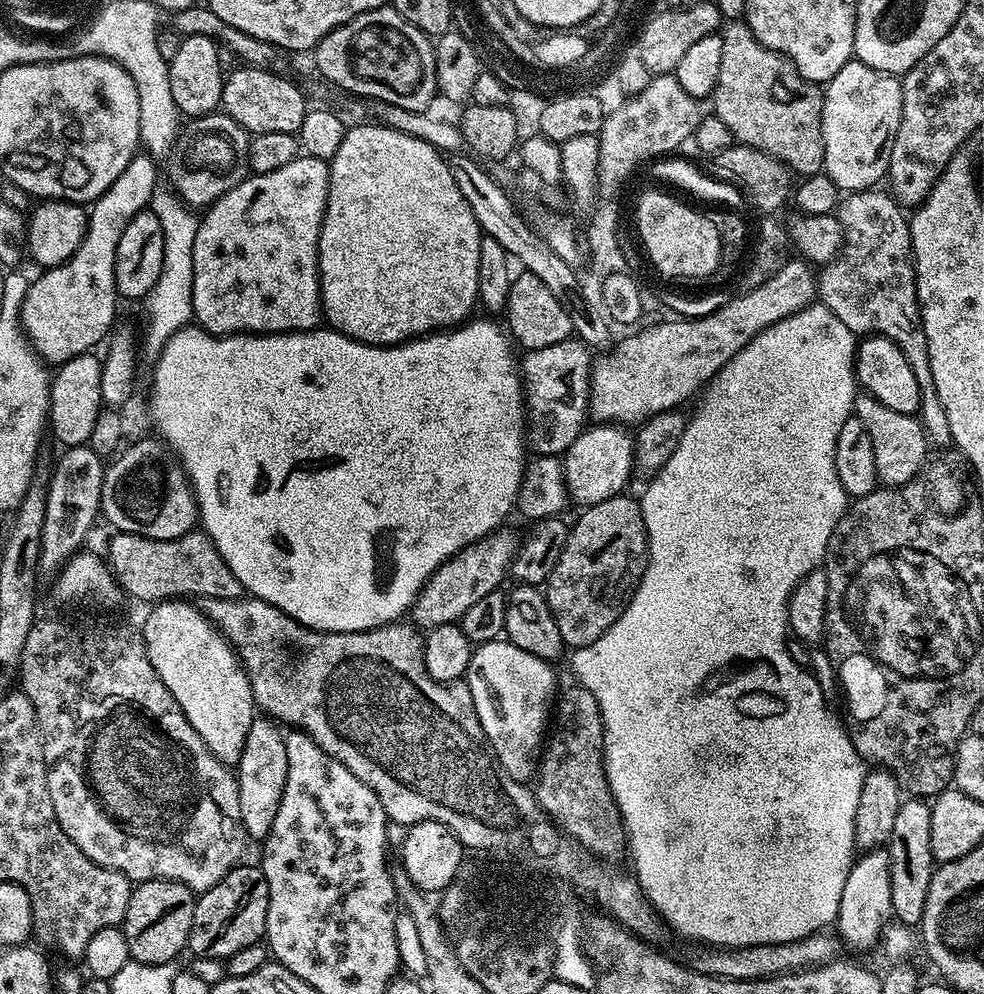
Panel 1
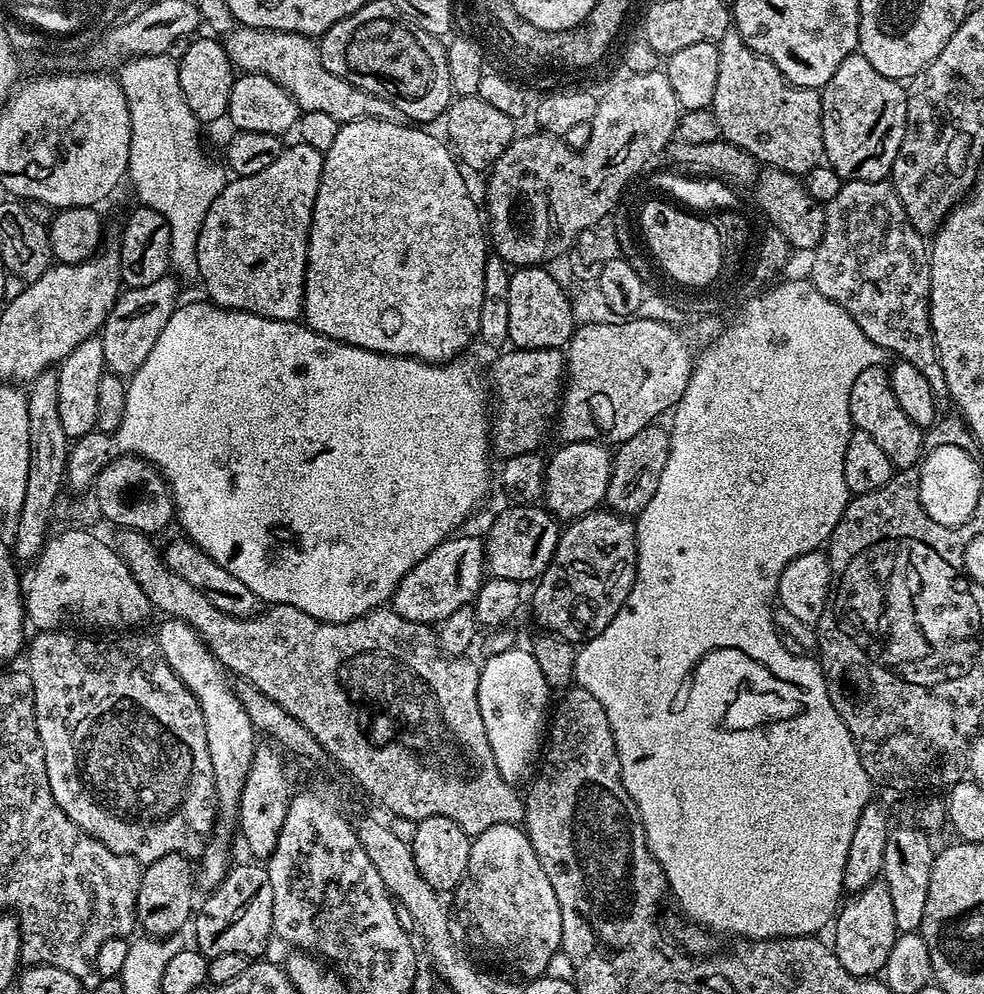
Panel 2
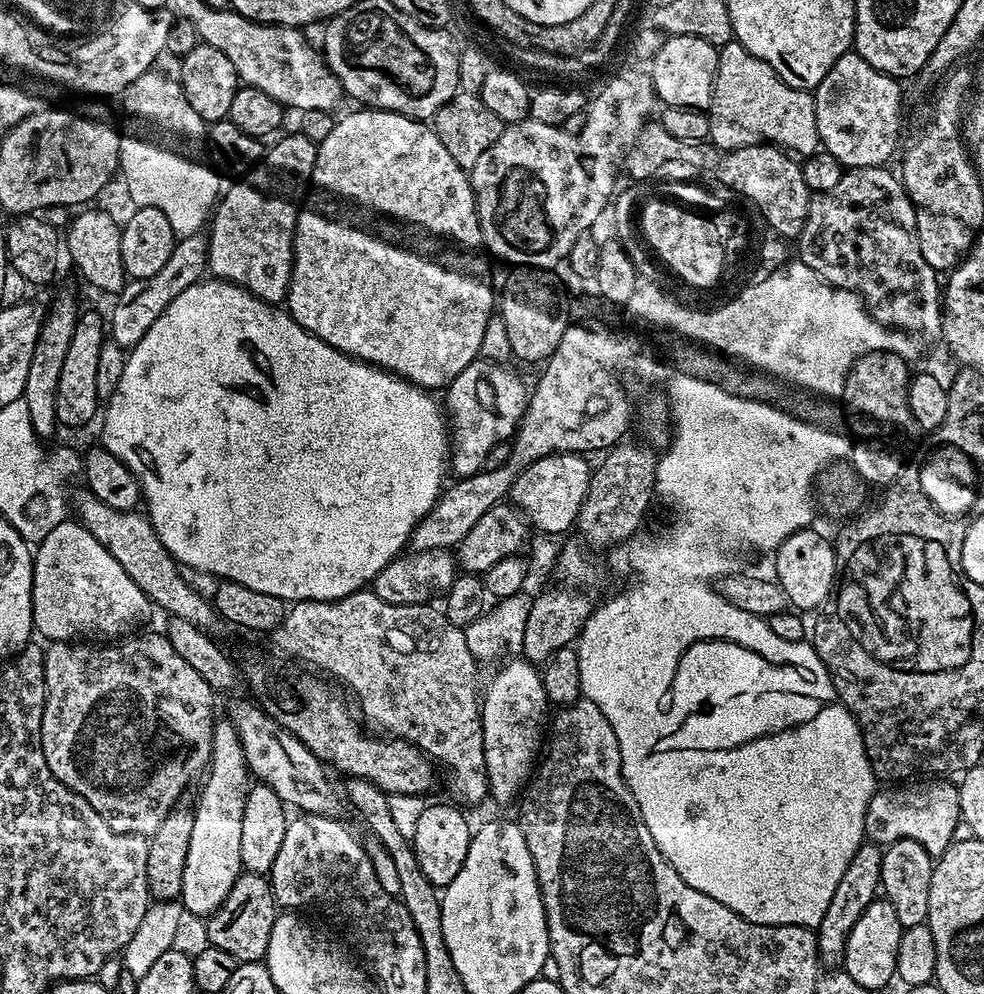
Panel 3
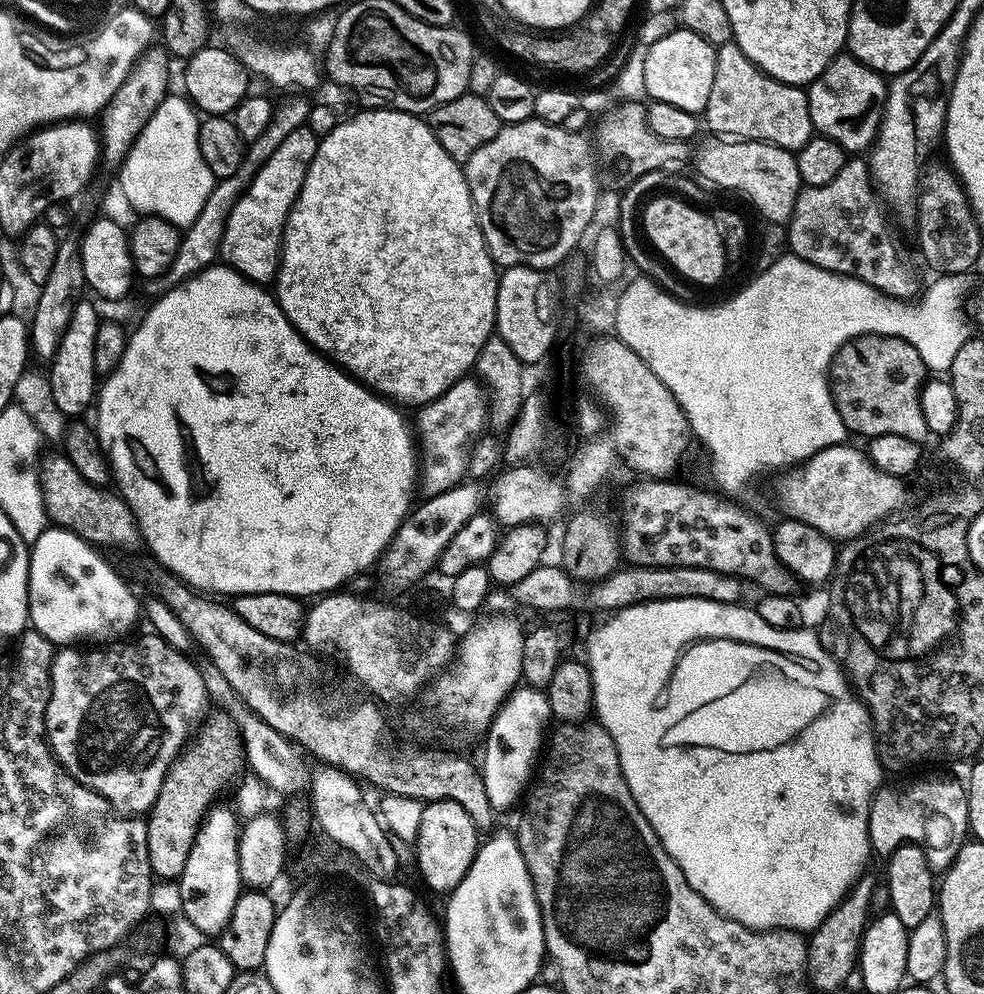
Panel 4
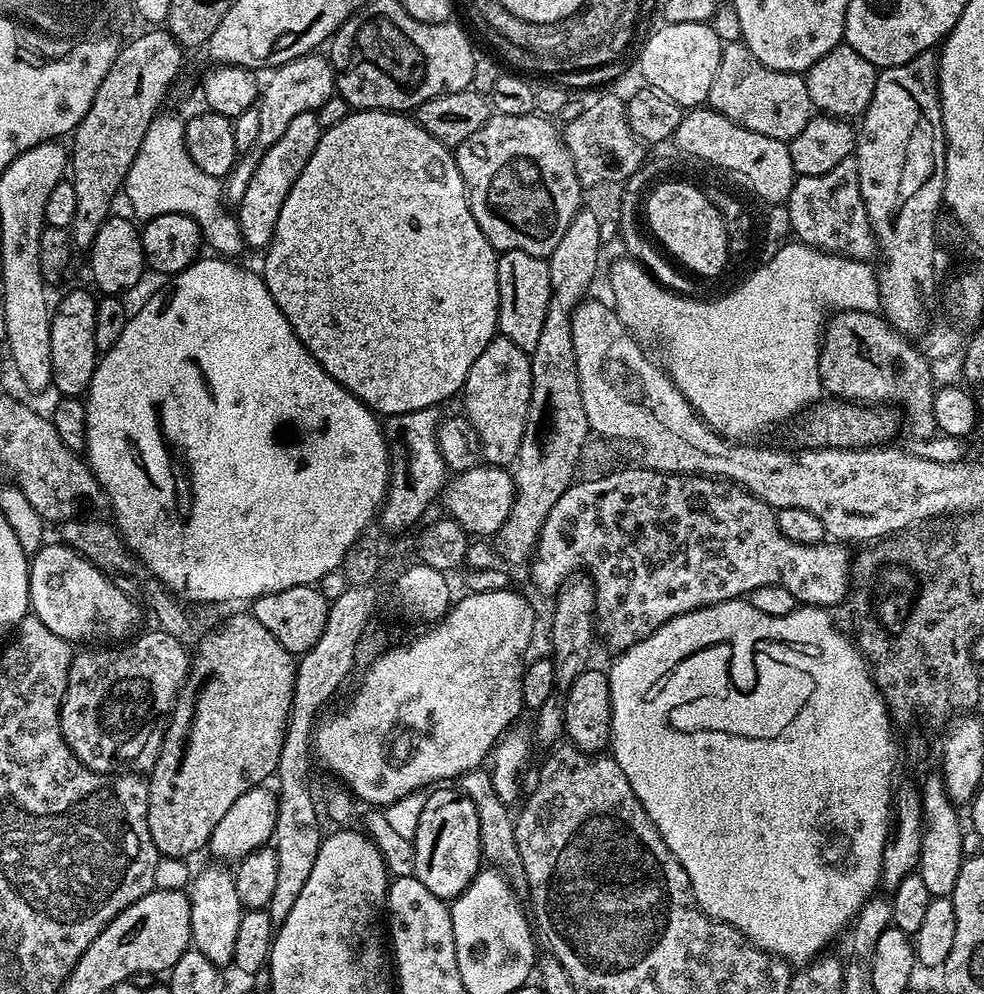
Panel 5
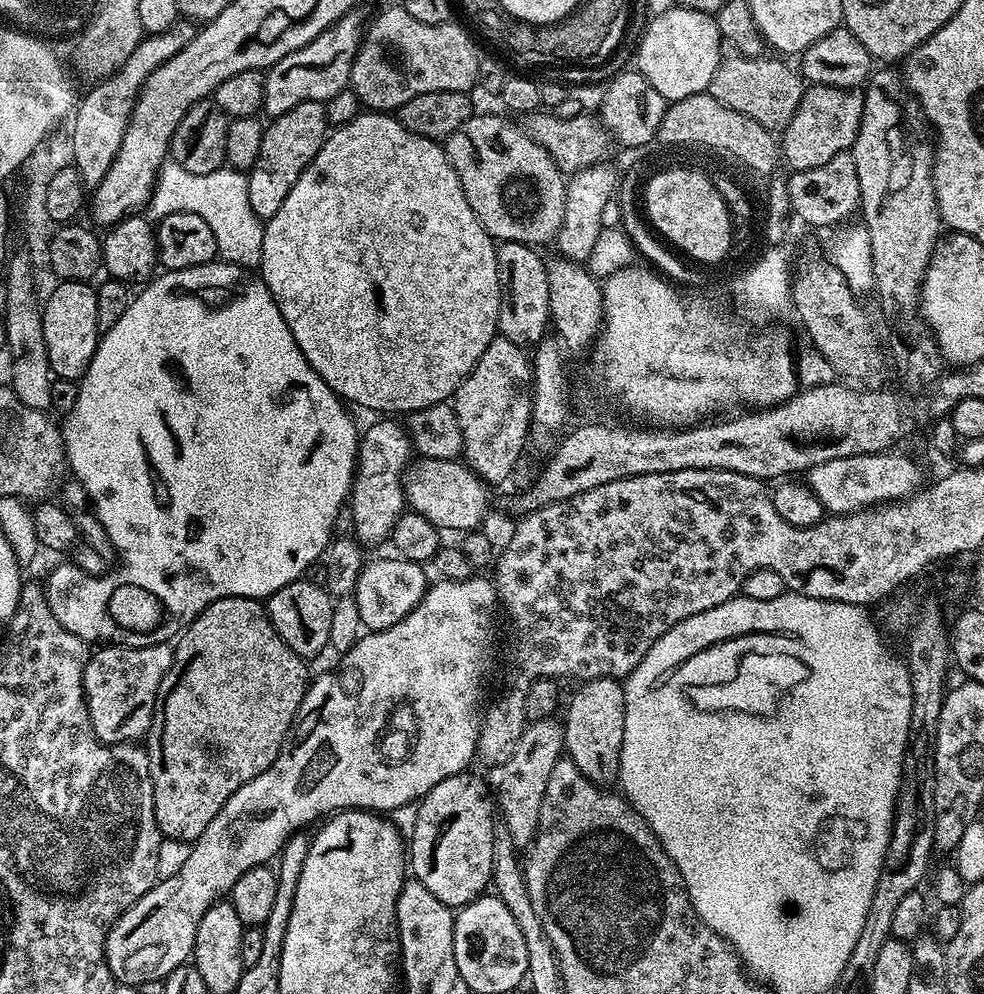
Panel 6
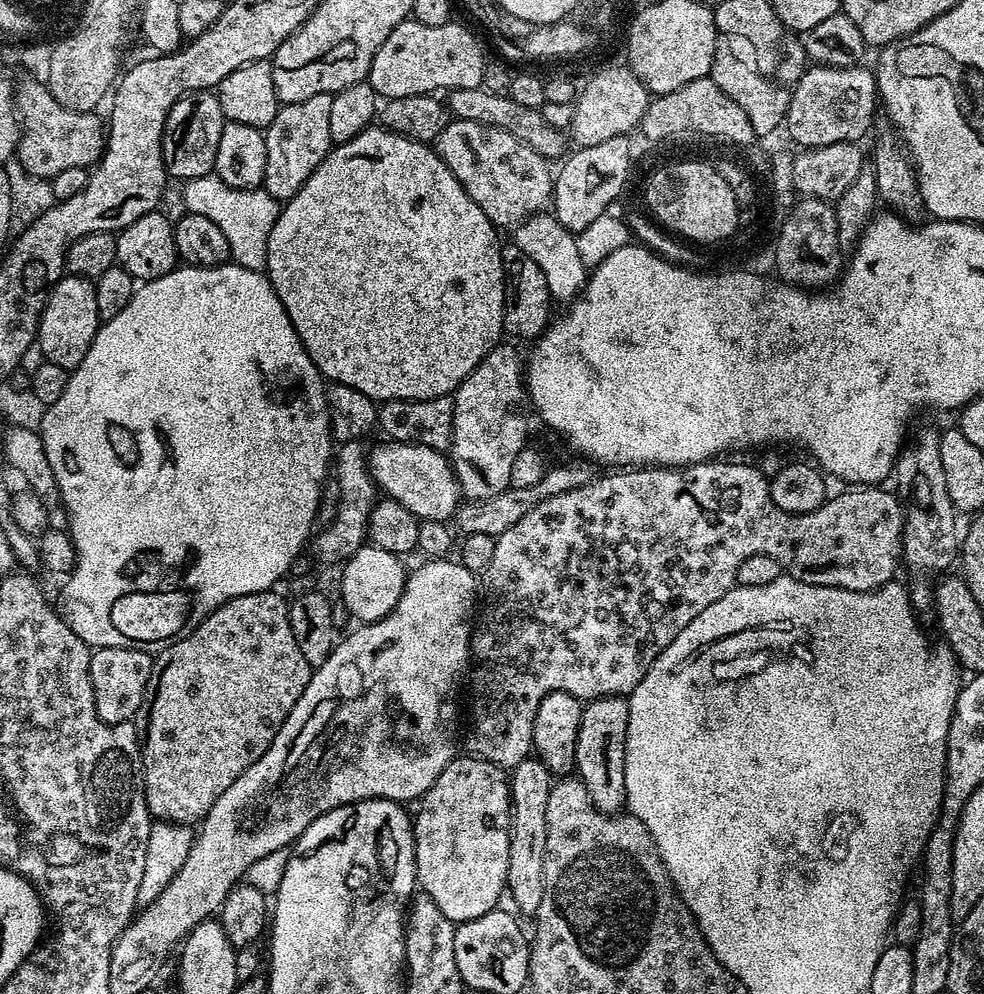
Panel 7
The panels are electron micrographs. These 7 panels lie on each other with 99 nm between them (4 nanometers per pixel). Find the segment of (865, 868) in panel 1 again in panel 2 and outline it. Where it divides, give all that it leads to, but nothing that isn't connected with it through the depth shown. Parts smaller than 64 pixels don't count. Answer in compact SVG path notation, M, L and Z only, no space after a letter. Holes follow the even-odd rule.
M877 882L866 886L866 890L855 893L849 900L852 901L839 909L834 920L834 951L838 962L842 962L842 966L846 966L850 974L872 978L883 973L898 935L894 922L894 905L890 902L890 890L883 882Z

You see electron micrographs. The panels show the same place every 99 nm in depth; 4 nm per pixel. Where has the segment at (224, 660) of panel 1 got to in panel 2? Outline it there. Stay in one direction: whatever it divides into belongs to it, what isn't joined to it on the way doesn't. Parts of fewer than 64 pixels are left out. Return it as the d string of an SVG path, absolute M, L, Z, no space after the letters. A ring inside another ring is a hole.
M171 618L163 621L158 643L160 652L166 662L178 674L181 682L198 698L202 718L206 722L206 746L210 750L210 766L214 766L215 807L218 809L218 824L228 828L237 823L240 810L242 788L246 786L246 774L250 774L250 766L254 762L254 754L258 743L258 733L252 727L246 710L230 687L224 681L225 673L212 656L211 650L204 645L199 634L180 620Z

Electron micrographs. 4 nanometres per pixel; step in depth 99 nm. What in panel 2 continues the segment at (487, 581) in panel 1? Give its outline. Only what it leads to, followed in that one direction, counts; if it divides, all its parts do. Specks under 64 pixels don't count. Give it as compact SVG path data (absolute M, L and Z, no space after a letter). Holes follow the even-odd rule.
M456 534L443 540L400 579L392 594L390 607L407 621L429 626L439 624L475 599L485 576L483 539L471 534Z

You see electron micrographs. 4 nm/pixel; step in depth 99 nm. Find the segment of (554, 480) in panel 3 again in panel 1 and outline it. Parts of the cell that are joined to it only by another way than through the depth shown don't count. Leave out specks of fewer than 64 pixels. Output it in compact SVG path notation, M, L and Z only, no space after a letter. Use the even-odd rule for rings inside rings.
M600 422L591 428L585 427L577 437L575 442L569 446L568 450L562 456L565 485L568 488L568 495L573 501L576 500L580 506L606 502L606 498L621 495L628 484L628 479L634 476L633 465L633 445L634 440L631 435L627 436L623 427L617 426L611 422Z

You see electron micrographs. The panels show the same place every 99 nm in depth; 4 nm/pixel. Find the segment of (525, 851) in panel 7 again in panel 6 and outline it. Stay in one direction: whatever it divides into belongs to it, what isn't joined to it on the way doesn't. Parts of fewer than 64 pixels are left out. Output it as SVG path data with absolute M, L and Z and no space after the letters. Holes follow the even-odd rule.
M545 718L534 720L524 725L524 733L518 738L518 746L514 746L514 754L510 754L508 761L499 765L500 772L500 800L498 796L498 812L504 815L503 829L510 834L517 849L524 850L532 843L538 830L538 814L542 814L542 798L546 794L546 782L550 782L550 773L554 766L565 755L564 725L559 719Z

